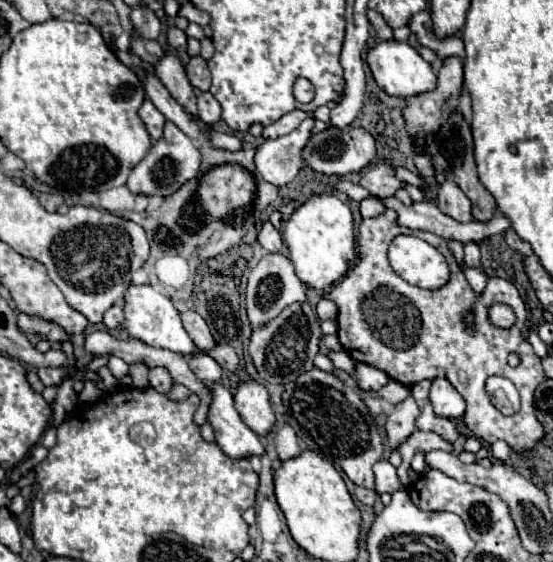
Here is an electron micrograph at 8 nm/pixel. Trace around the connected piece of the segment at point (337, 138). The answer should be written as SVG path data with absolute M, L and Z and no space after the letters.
M327 128L319 134L313 134L309 138L309 142L305 144L303 152L301 152L301 158L303 162L315 170L315 172L321 172L321 174L335 174L335 176L347 176L347 174L357 174L361 172L365 166L369 166L377 156L377 150L375 150L375 136L371 132L367 132L365 128Z

